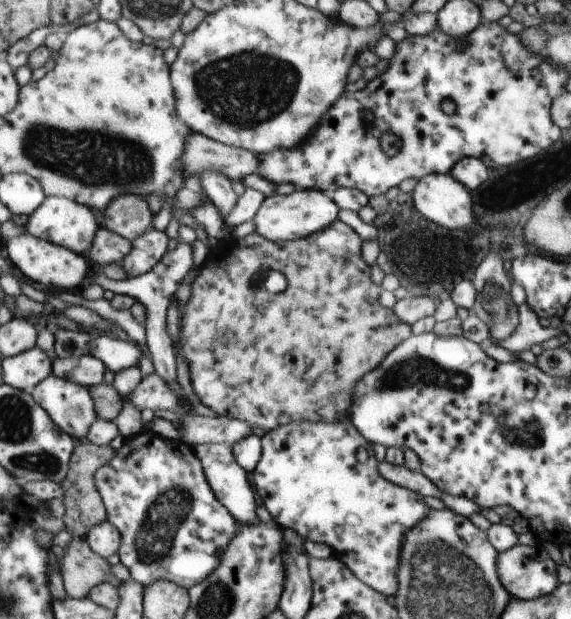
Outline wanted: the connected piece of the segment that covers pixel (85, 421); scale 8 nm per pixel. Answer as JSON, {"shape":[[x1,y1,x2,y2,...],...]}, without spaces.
{"shape":[[52,374,31,394,48,411,57,427,77,441,87,438,91,425,99,420,91,391,85,385]]}

